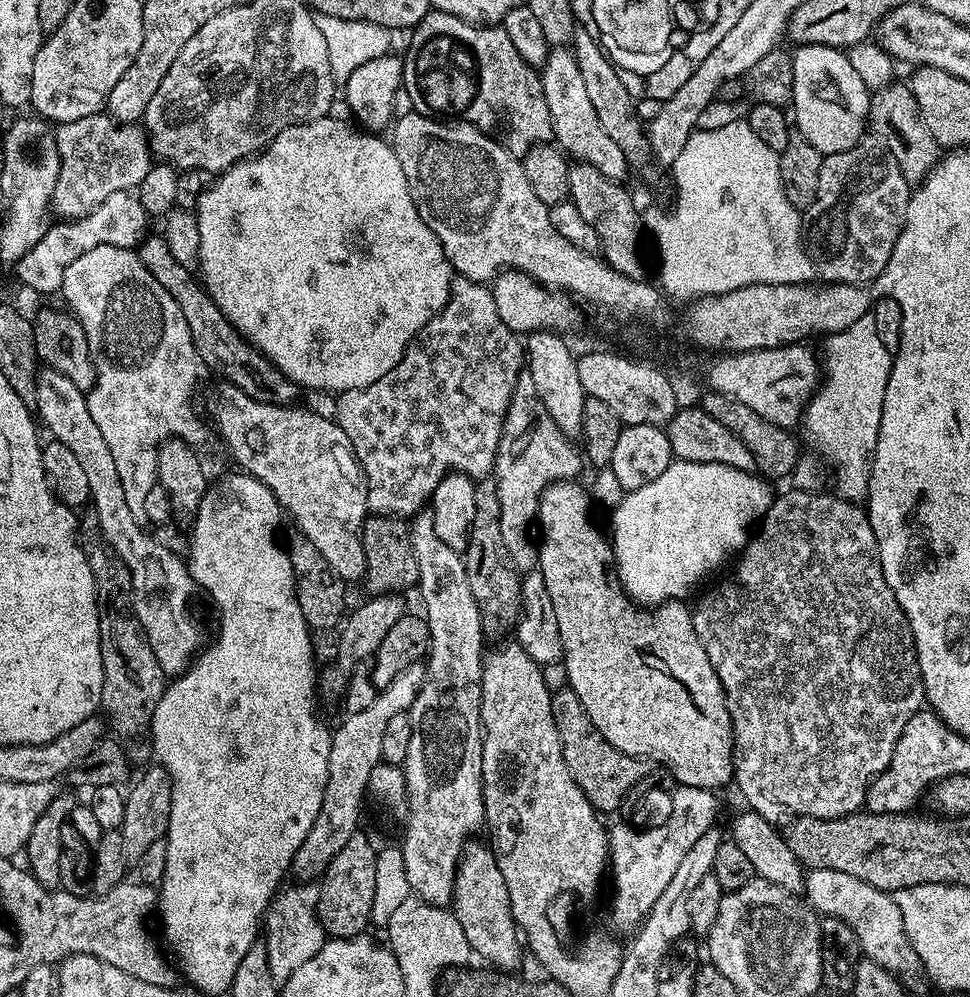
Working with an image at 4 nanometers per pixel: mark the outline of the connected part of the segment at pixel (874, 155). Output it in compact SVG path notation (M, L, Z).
M861 139L850 150L829 152L824 156L822 170L818 174L818 194L811 206L802 212L804 249L808 251L817 273L837 286L871 285L884 273L908 213L910 186L898 162L894 162L894 154L890 154L883 140L868 139Z

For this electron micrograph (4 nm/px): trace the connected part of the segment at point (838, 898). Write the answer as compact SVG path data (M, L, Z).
M813 868L804 877L804 892L809 905L821 917L832 917L850 926L860 943L861 953L867 959L878 962L895 976L905 981L912 980L917 967L916 952L908 940L902 926L902 914L896 904L896 896L862 882L862 878L853 878L851 874L842 874L842 870L822 870Z

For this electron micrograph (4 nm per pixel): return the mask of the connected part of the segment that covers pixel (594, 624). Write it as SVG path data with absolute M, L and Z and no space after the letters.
M561 482L551 484L544 491L538 513L538 539L540 541L538 570L546 582L550 602L554 602L554 615L558 617L558 634L562 634L562 650L564 651L562 662L566 666L568 687L574 690L578 702L582 702L582 710L586 710L586 714L590 718L590 722L594 722L598 734L602 734L602 738L606 738L606 742L610 742L610 746L614 746L619 752L625 752L628 756L639 756L655 762L659 767L668 768L673 772L679 785L721 790L720 788L726 787L727 784L731 785L734 780L732 719L722 690L722 682L718 678L714 666L710 666L710 658L706 658L706 650L694 630L693 609L687 608L684 600L668 600L664 604L655 605L651 610L638 610L637 605L624 595L610 575L610 561L613 559L612 545L609 537L605 533L603 536L596 529L596 524L592 521L592 506L594 507L594 504L585 485L583 488L580 482Z

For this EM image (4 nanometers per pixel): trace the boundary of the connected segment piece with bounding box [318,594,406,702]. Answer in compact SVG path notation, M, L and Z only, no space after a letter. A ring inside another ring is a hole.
M376 594L365 604L360 604L356 609L347 613L343 621L344 633L340 636L340 649L336 652L336 661L328 669L321 671L318 676L318 692L321 697L328 700L343 701L344 692L348 689L348 680L353 670L362 662L368 662L375 657L377 650L382 646L382 638L390 631L390 626L398 622L398 618L406 615L404 608L405 597L400 594Z

